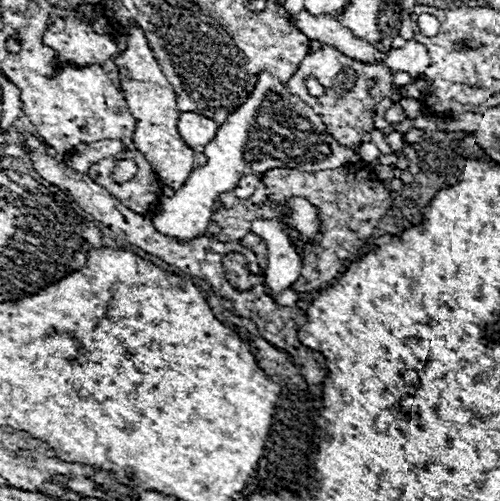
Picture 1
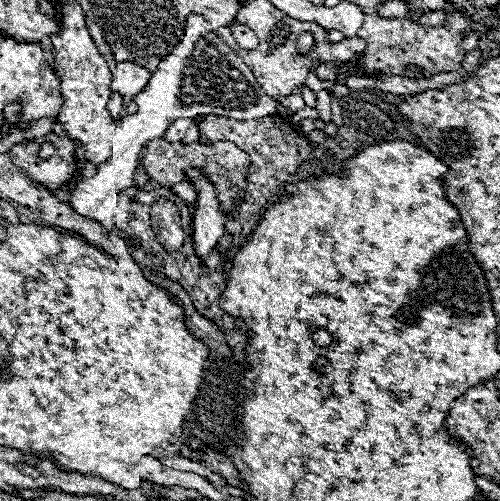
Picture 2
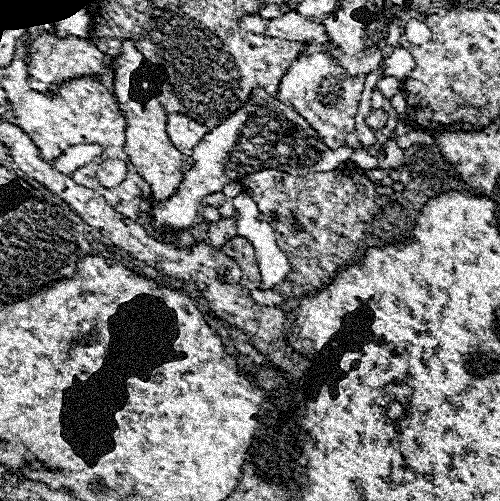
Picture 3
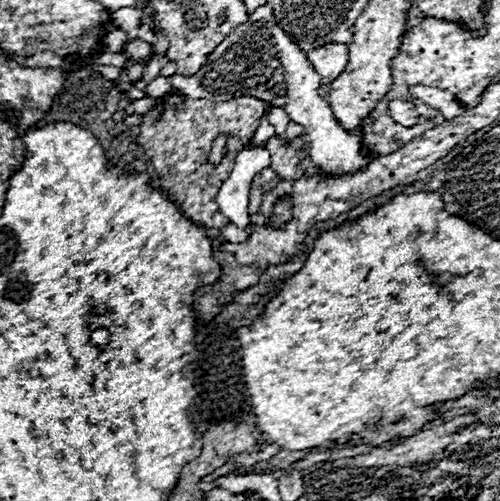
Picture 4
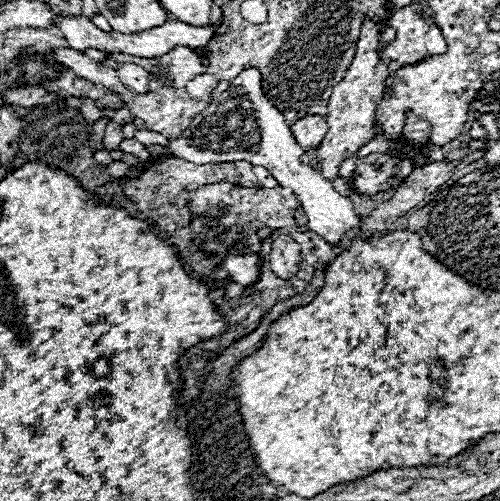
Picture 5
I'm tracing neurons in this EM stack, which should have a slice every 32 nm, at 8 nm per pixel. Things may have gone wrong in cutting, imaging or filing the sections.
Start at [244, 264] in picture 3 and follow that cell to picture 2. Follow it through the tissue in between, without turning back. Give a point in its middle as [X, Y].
[186, 192]

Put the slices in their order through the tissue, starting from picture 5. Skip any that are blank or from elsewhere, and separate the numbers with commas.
5, 2, 1, 4, 3

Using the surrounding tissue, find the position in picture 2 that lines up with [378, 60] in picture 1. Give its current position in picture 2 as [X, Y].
[312, 18]

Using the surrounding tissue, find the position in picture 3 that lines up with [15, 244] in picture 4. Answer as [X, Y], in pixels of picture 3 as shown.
[494, 314]

